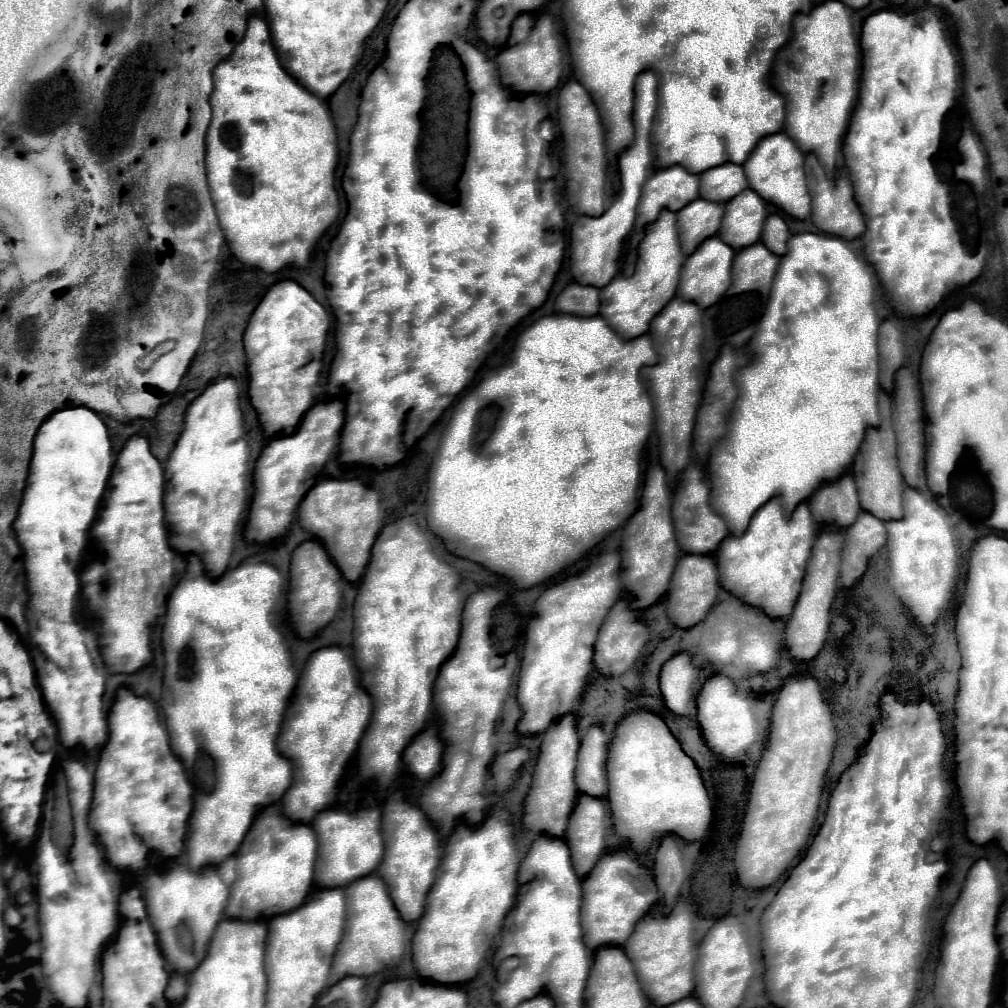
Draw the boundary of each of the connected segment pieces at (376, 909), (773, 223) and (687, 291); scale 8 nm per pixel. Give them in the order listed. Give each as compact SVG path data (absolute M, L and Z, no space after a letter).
M368 875L348 885L344 893L346 893L346 929L340 947L334 955L328 987L336 985L340 979L348 975L372 977L382 967L394 965L404 957L406 923L400 919L400 915L396 915L396 909L392 907L392 899L388 899L384 881L376 875Z
M770 215L764 223L762 231L762 243L772 251L774 255L784 255L786 251L786 241L788 241L788 225L780 215Z
M718 237L706 239L684 263L682 267L682 275L680 275L680 285L676 295L684 301L692 301L698 307L706 309L710 305L714 305L724 291L730 287L730 265L732 265L732 247L728 247L726 243L722 243Z

